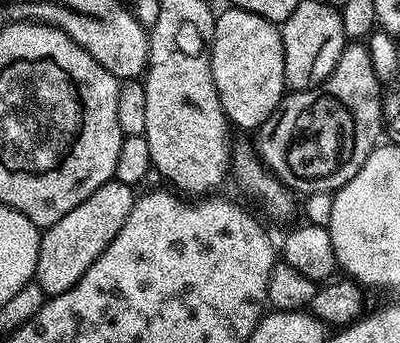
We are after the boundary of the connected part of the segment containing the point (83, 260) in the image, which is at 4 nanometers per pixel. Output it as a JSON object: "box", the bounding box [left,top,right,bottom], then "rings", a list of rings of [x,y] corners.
{"box":[34,180,136,295],"rings":[[[114,180],[106,182],[101,184],[101,188],[97,188],[97,192],[85,196],[85,200],[81,200],[81,204],[77,204],[77,208],[65,212],[65,216],[61,216],[61,220],[57,220],[57,224],[46,227],[42,231],[34,281],[38,282],[44,295],[64,294],[74,288],[77,280],[81,280],[81,276],[91,267],[93,260],[97,260],[97,256],[101,256],[101,252],[105,252],[105,248],[117,236],[117,232],[121,232],[121,224],[125,224],[125,220],[129,220],[129,212],[135,207],[136,197],[136,191],[132,187]]]}

